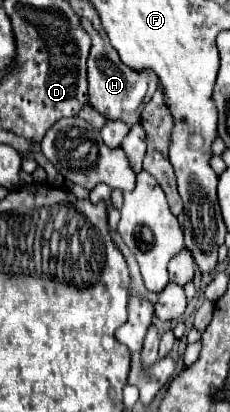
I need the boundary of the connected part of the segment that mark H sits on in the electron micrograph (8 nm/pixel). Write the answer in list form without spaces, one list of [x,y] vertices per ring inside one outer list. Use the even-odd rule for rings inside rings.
[[[90,21],[84,23],[84,29],[92,37],[92,49],[88,57],[90,105],[102,115],[106,115],[106,119],[122,119],[128,125],[138,123],[142,113],[140,105],[148,103],[154,91],[158,89],[158,77],[154,77],[154,73],[150,73],[148,69],[144,69],[142,73],[134,73],[128,65],[122,65],[116,49],[110,45],[110,41],[106,41],[106,37],[98,29],[94,29]]]

